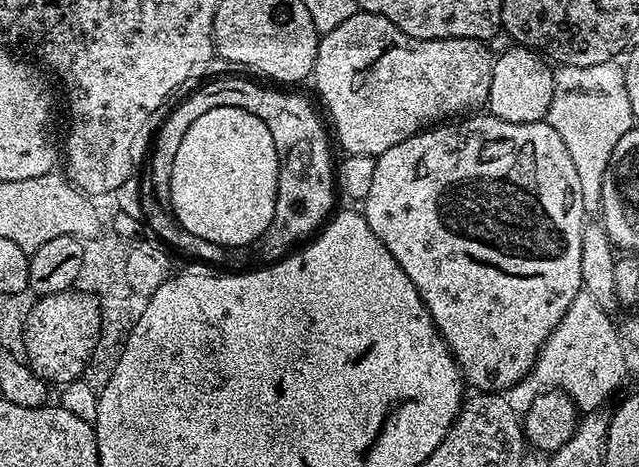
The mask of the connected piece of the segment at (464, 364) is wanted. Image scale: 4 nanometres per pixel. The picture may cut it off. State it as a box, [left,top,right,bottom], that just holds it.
[363,114,587,393]

